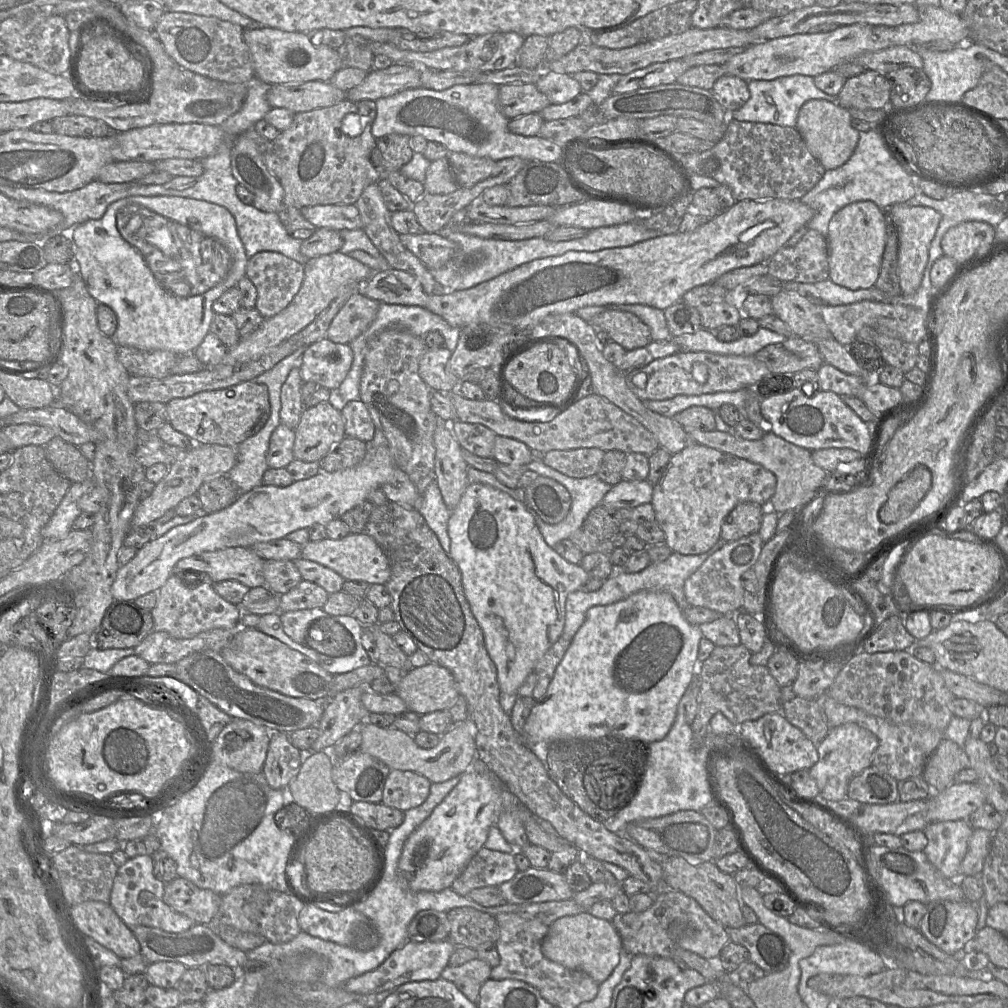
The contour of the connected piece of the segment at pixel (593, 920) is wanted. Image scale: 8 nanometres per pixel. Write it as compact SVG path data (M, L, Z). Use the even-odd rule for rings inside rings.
M585 911L555 920L542 940L541 949L549 960L583 971L601 984L618 965L623 947L621 937L612 922Z

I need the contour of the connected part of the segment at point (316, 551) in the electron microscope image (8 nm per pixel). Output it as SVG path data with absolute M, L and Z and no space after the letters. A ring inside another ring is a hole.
M366 533L352 534L340 540L325 538L302 546L300 557L317 562L337 572L344 580L368 584L386 584L390 577L389 560L376 541Z

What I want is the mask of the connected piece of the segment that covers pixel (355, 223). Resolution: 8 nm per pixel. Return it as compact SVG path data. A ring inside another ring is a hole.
M355 204L306 206L300 211L317 228L340 231L343 229L355 230L362 227L361 216Z

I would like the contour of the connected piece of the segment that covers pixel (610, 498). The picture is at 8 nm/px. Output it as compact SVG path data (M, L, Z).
M621 480L611 487L603 498L602 504L612 508L634 508L651 503L653 485L647 481Z

